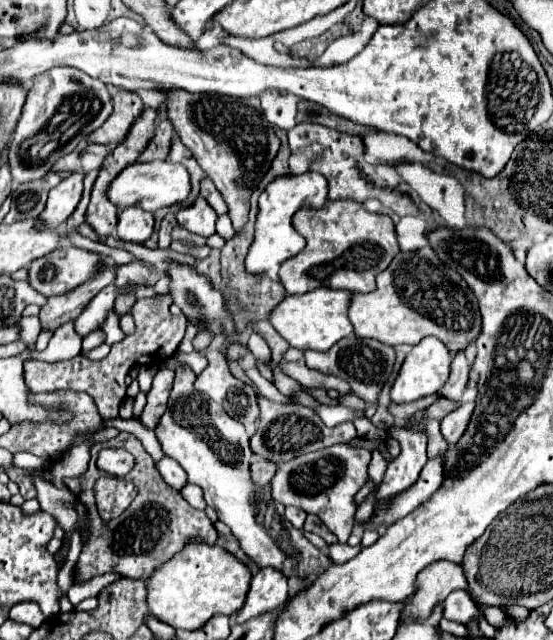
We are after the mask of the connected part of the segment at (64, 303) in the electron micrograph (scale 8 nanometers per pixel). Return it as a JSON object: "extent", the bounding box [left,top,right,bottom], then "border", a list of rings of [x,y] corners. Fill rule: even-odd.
{"extent":[39,260,115,332],"border":[[[103,260],[103,268],[97,272],[97,276],[85,286],[79,286],[77,290],[71,290],[69,294],[63,296],[53,296],[47,300],[47,304],[39,312],[41,320],[41,330],[51,330],[55,332],[61,324],[65,322],[75,322],[83,308],[89,304],[89,300],[107,284],[111,284],[115,278],[115,266],[109,266]]]}

